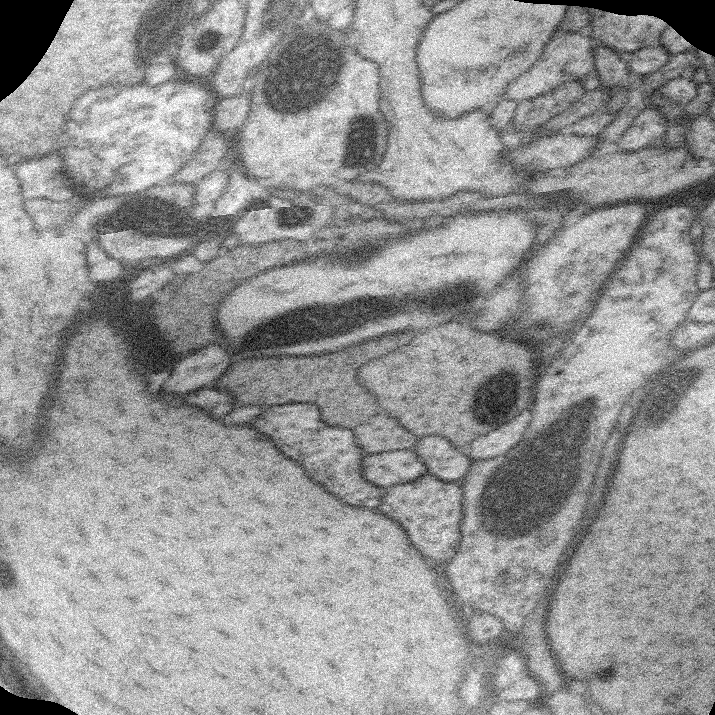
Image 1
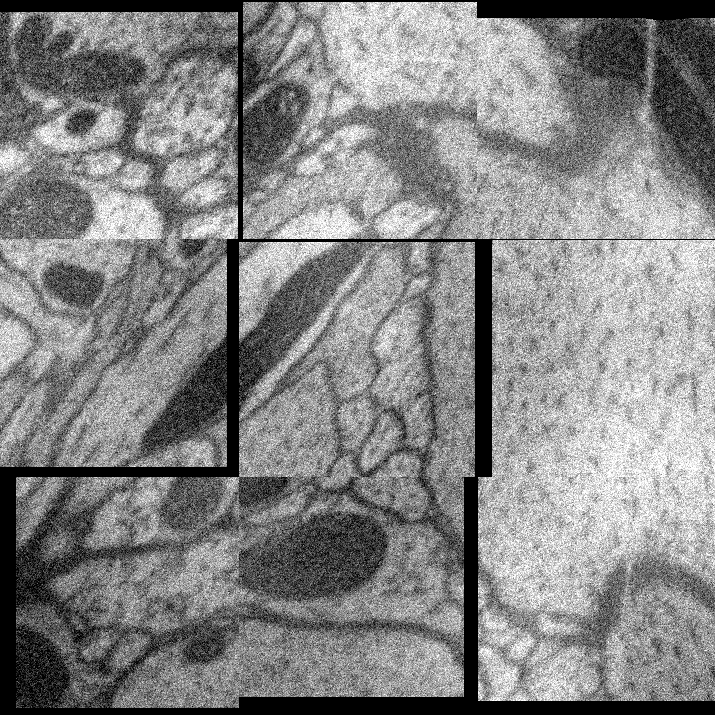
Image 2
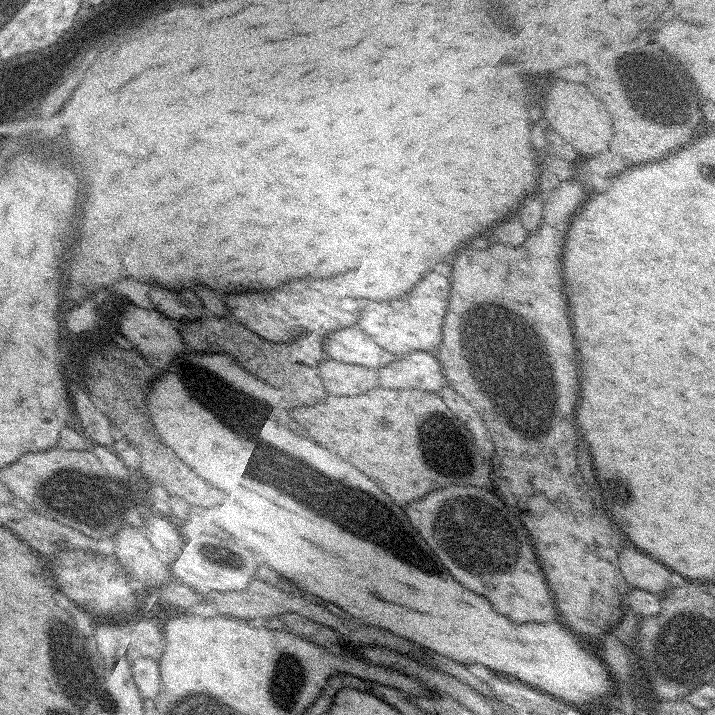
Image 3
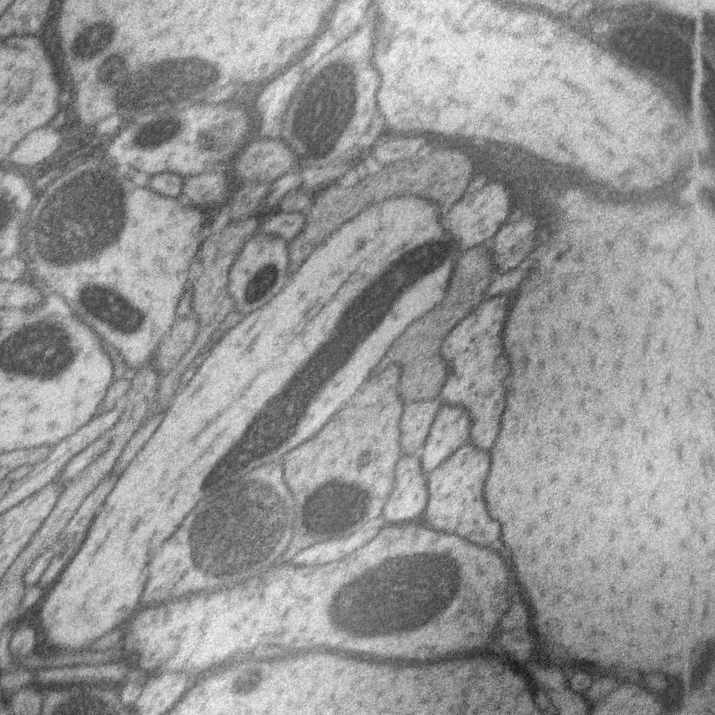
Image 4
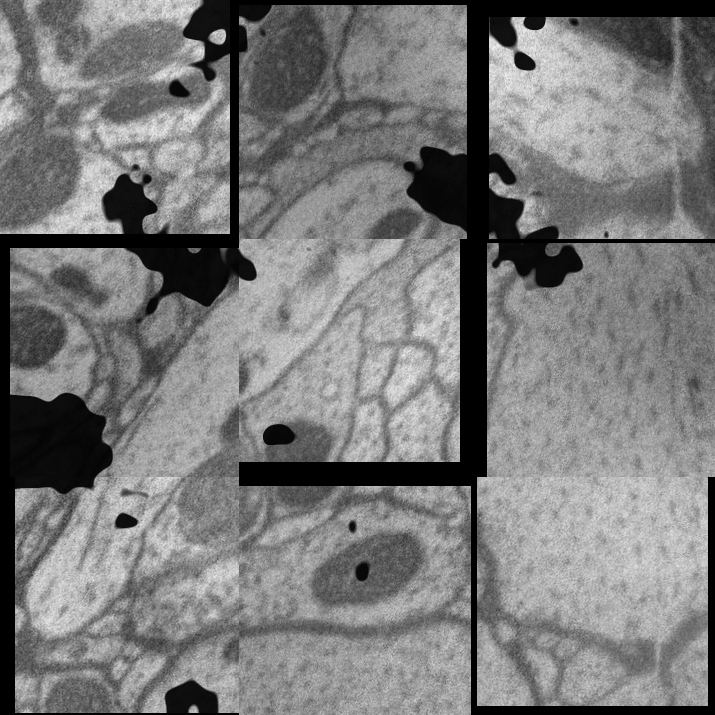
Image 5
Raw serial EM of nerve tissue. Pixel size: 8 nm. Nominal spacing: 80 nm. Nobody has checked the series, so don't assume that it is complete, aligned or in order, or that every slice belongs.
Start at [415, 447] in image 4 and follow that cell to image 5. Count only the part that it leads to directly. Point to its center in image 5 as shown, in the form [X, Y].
[377, 359]

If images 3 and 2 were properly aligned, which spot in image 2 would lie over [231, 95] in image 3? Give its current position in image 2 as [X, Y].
[649, 336]

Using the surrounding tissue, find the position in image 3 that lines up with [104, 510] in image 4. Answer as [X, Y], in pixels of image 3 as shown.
[482, 667]

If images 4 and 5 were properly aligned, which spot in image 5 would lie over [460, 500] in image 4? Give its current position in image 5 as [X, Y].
[417, 450]

